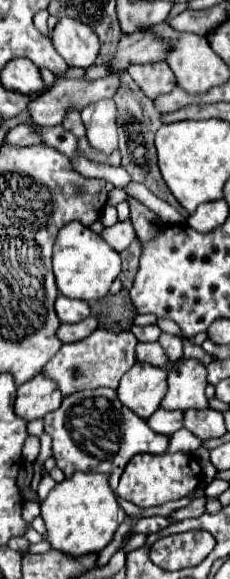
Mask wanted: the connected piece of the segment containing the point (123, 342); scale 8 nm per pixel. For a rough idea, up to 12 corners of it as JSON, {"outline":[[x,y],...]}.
{"outline":[[132,331],[64,343],[42,371],[64,395],[116,389],[136,363]]}

